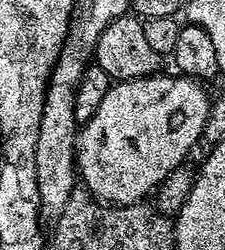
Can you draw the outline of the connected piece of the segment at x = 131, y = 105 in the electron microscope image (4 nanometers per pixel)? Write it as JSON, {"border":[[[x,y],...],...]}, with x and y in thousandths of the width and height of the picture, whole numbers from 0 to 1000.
{"border":[[[836,308],[791,312],[791,332],[764,332],[760,320],[733,316],[720,332],[693,332],[693,312],[636,312],[591,324],[538,324],[538,336],[489,344],[476,388],[458,396],[440,420],[440,436],[413,456],[409,488],[431,492],[431,528],[413,540],[413,668],[431,680],[431,700],[449,716],[396,716],[369,732],[373,760],[391,764],[418,796],[462,804],[489,820],[569,820],[578,812],[627,812],[640,780],[693,768],[716,720],[738,716],[756,692],[782,676],[818,636],[844,632],[858,584],[893,556],[893,536],[911,524],[911,492],[920,508],[920,396],[911,412],[911,364],[889,328],[862,324]]]}

